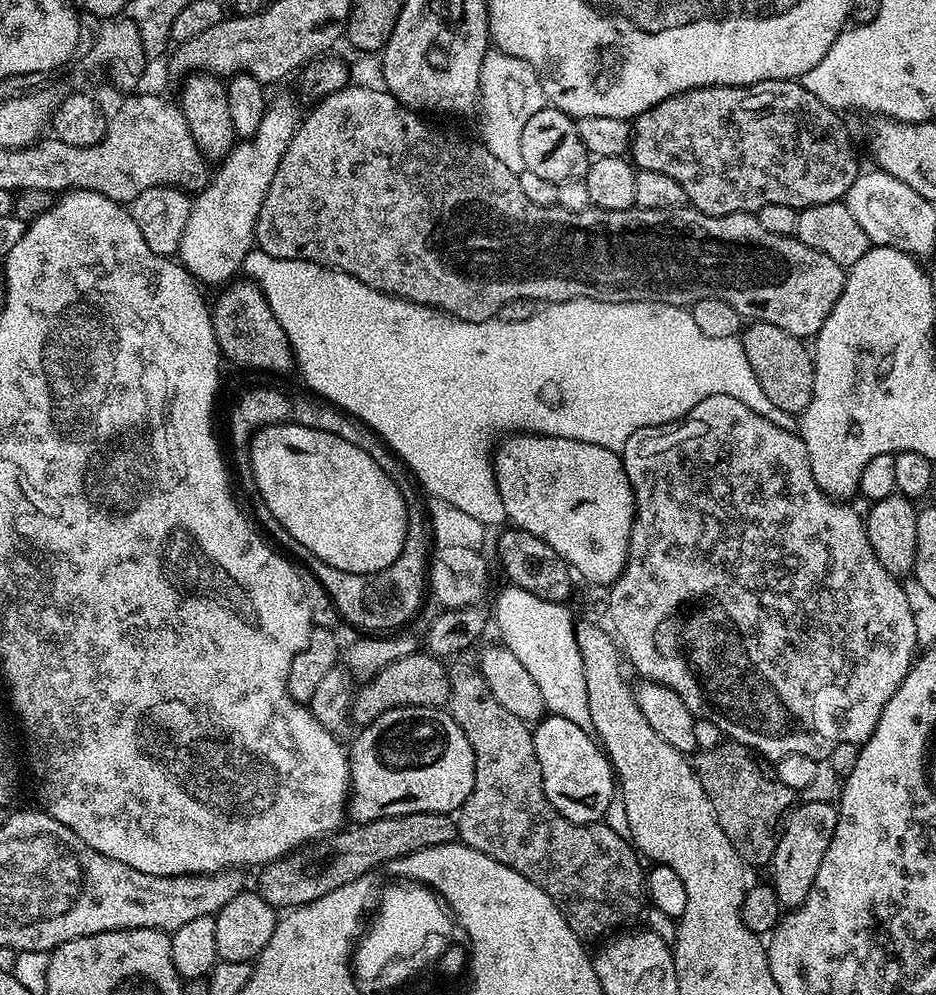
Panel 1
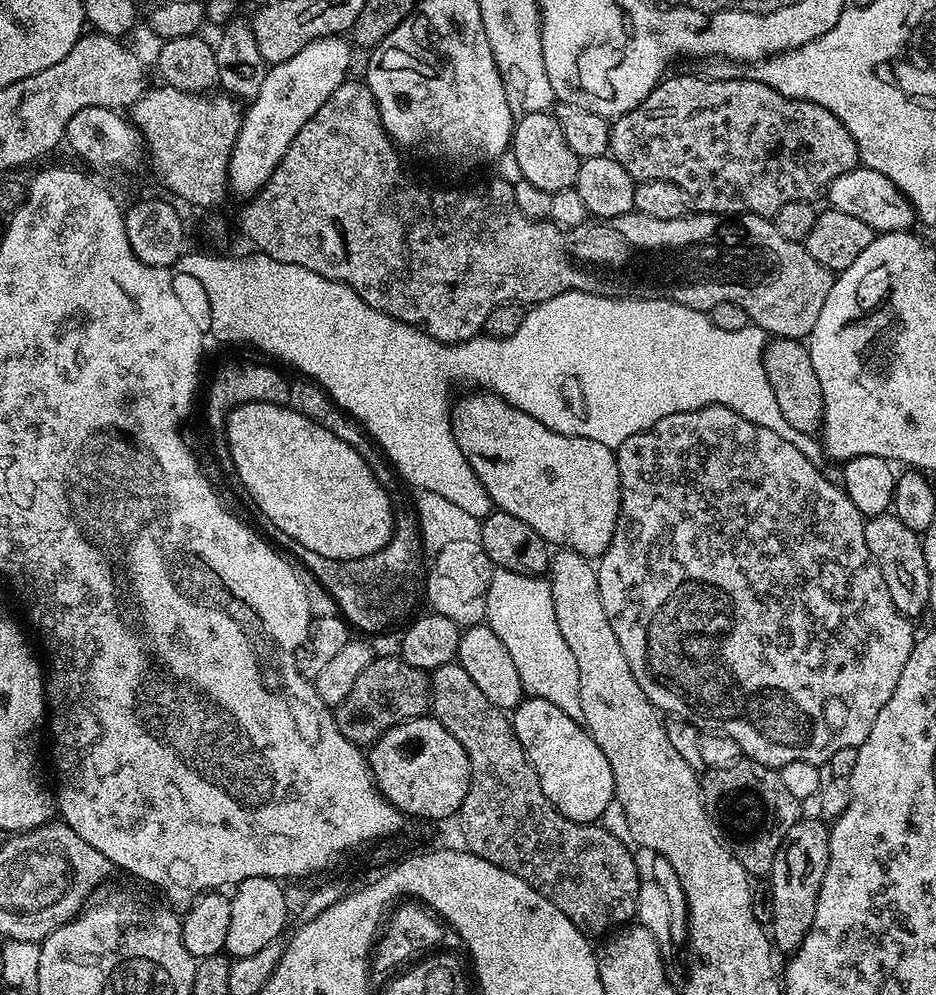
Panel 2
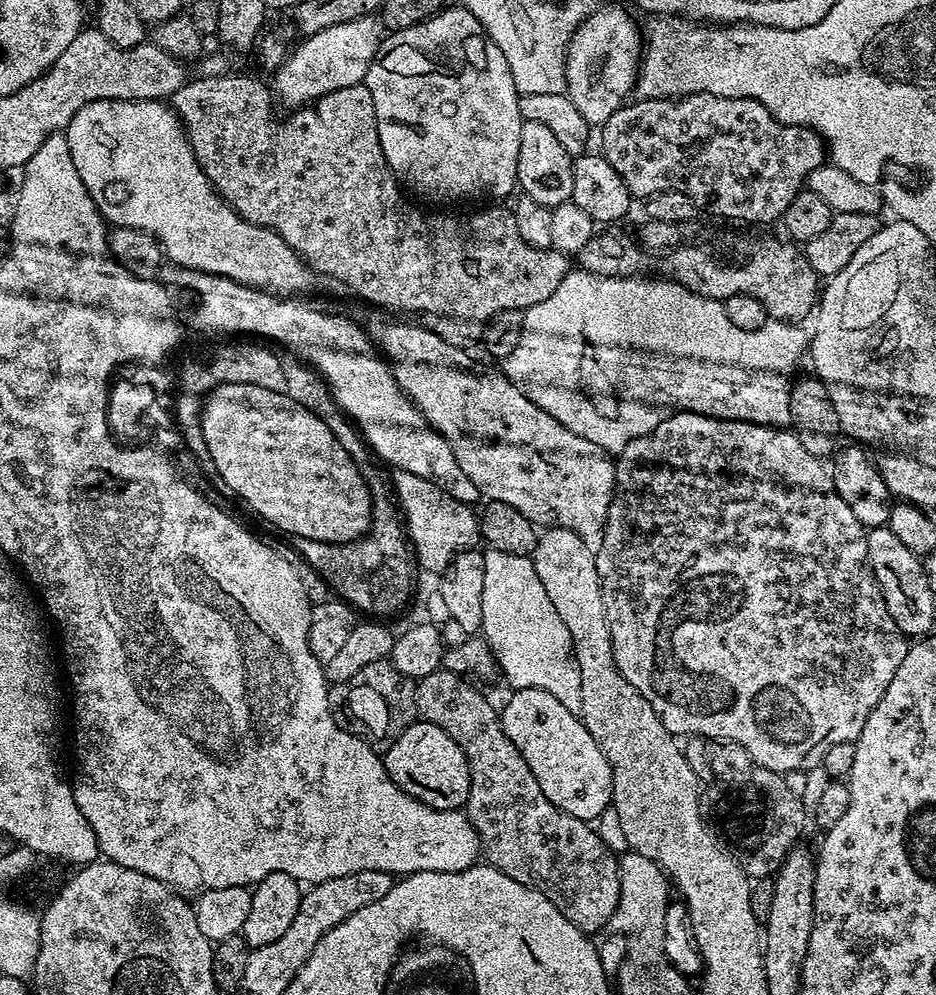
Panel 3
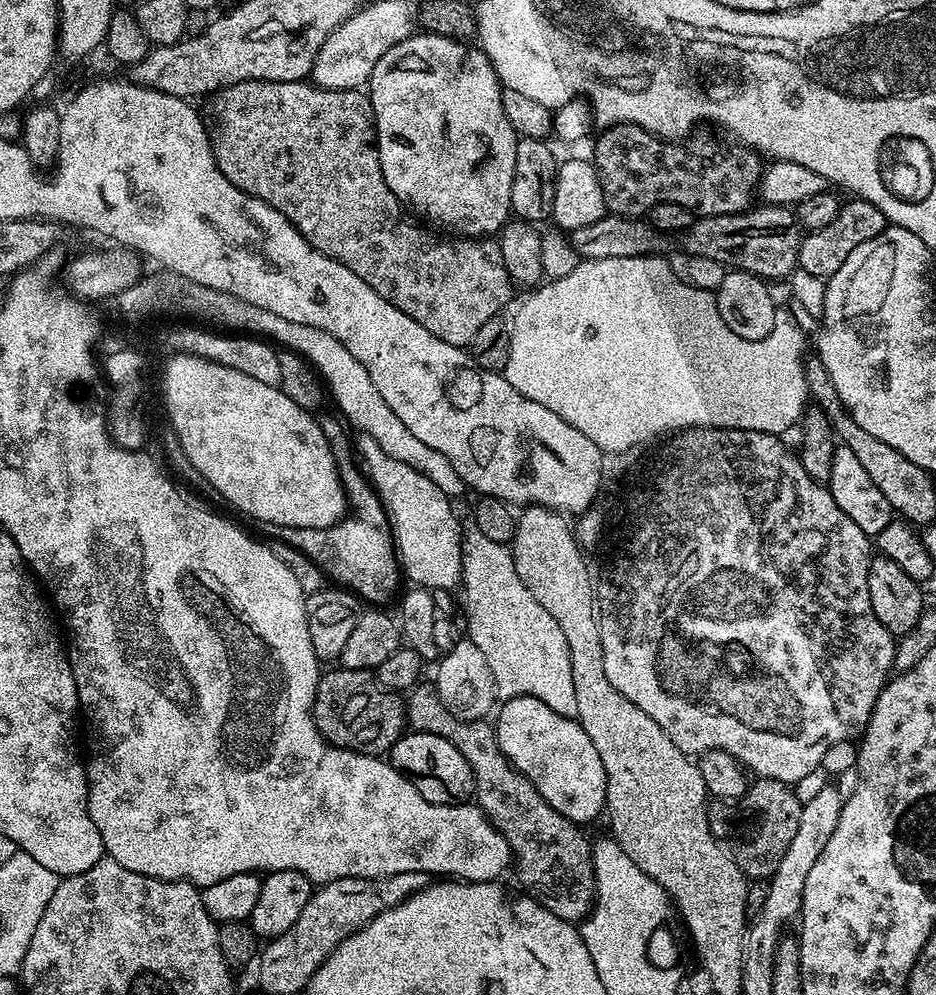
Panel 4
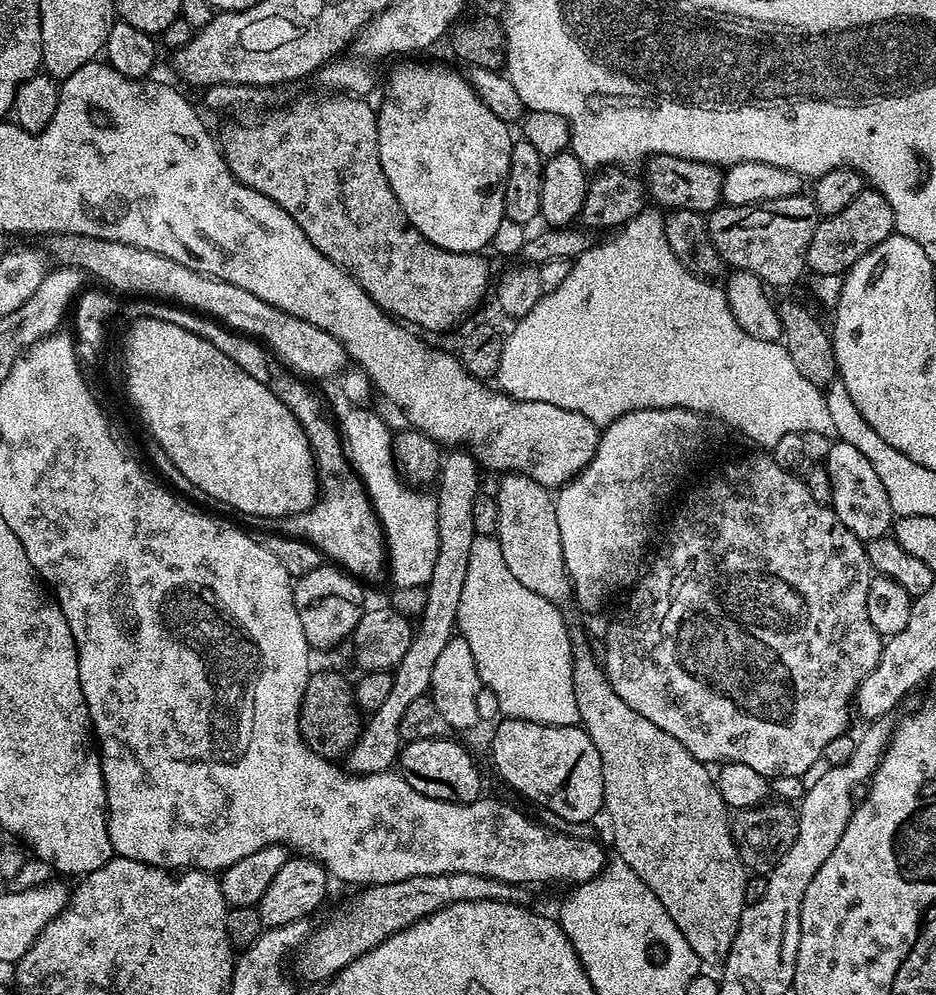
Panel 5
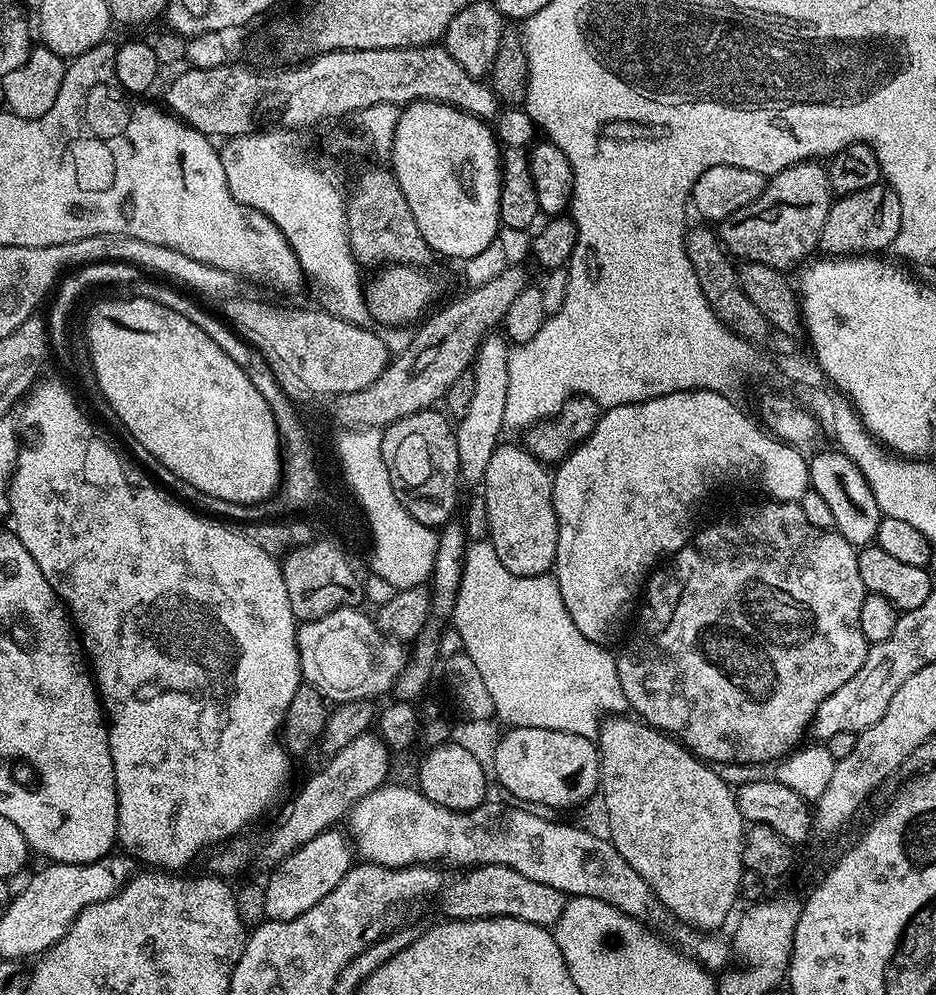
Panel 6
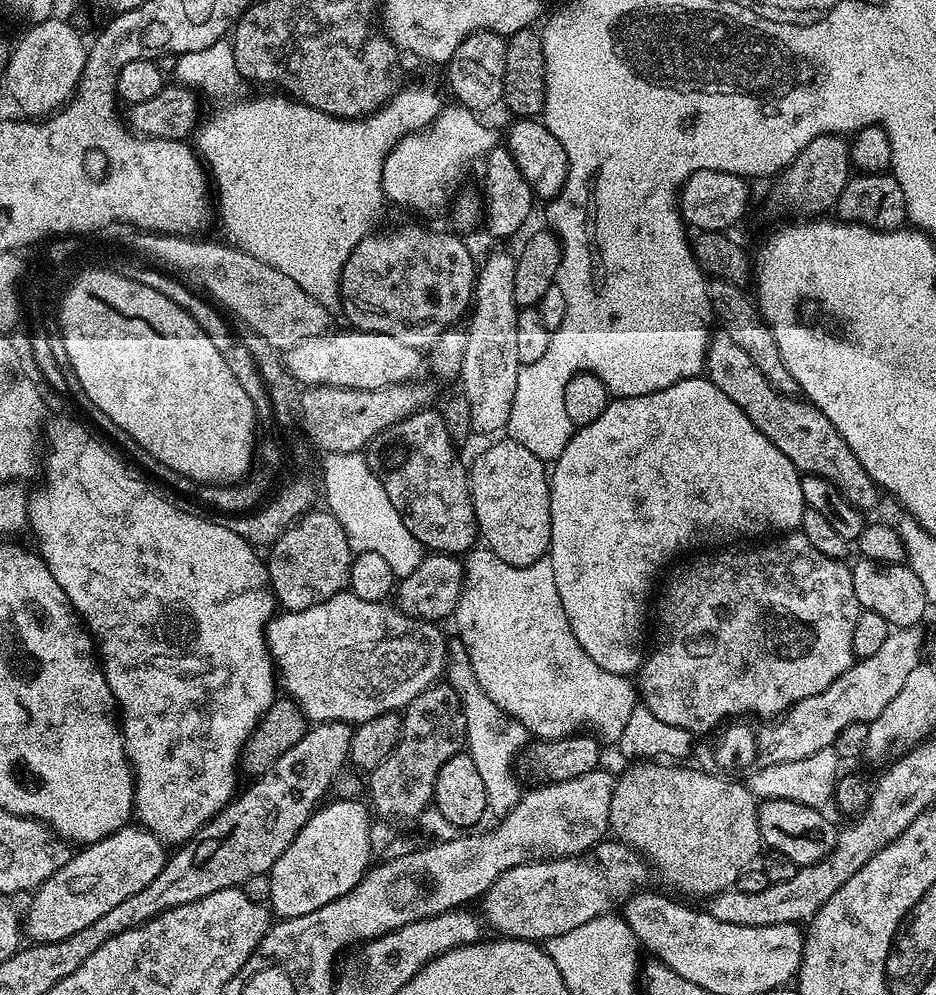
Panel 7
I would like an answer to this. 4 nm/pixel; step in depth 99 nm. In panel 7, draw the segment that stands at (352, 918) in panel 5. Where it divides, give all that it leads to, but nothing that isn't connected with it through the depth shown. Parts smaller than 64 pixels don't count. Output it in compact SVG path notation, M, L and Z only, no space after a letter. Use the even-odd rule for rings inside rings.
M605 838L596 845L594 855L596 860L592 854L536 858L506 870L479 901L478 908L487 927L489 924L496 931L493 933L504 938L546 942L611 913L616 899L633 896L649 887L650 865L630 845Z

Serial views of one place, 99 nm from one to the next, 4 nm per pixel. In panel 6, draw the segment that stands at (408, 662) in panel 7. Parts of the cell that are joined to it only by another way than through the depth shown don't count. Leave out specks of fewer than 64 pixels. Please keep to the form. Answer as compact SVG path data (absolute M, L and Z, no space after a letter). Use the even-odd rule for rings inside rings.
M359 607L339 608L317 620L303 621L296 629L296 646L300 659L300 675L303 683L309 688L316 688L325 701L345 704L355 700L375 701L376 696L384 696L396 687L400 668L376 668L376 655L380 652L382 633L376 627L371 615L360 612Z

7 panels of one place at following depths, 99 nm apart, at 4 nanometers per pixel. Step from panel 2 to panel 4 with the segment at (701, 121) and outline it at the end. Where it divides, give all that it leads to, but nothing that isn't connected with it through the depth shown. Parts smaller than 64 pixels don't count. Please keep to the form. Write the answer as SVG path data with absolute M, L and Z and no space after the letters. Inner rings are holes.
M614 124L599 134L601 136L596 140L594 163L596 173L600 175L604 202L609 213L644 218L660 203L677 203L695 213L697 217L721 216L747 212L757 199L760 177L764 175L766 164L761 153L753 152L751 148L745 148L739 142L723 144L720 140L696 135L683 142L665 140L645 128L638 127L637 124Z

